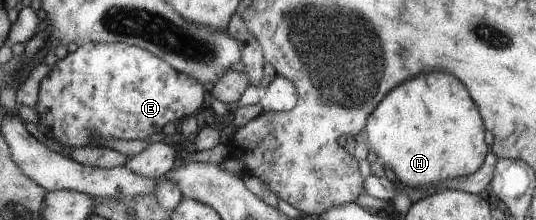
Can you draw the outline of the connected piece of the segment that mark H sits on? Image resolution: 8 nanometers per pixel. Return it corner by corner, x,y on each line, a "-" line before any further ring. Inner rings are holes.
434,70
430,75
416,75
408,83
402,83
380,102
367,119
365,127
367,145
378,156
384,169
388,167
389,176
400,180
409,188
431,186
443,179
472,175
483,165
488,145
484,141
484,124
476,103
470,99
468,89
450,73

